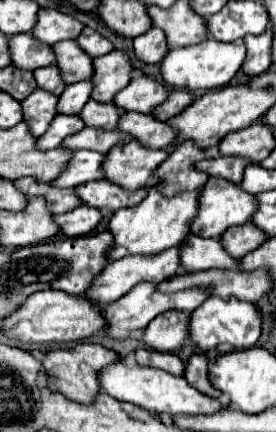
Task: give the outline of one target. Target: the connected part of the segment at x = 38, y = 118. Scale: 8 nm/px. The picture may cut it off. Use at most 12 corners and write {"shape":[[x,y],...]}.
{"shape":[[34,90],[22,100],[24,120],[42,136],[58,114],[58,96]]}

